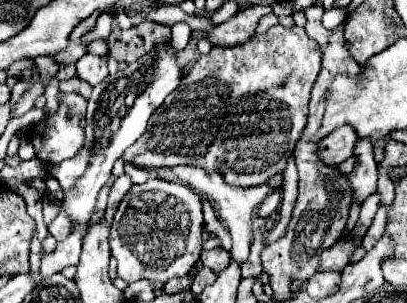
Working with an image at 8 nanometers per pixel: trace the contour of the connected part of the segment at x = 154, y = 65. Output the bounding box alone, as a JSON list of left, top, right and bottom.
[38,41,182,279]

